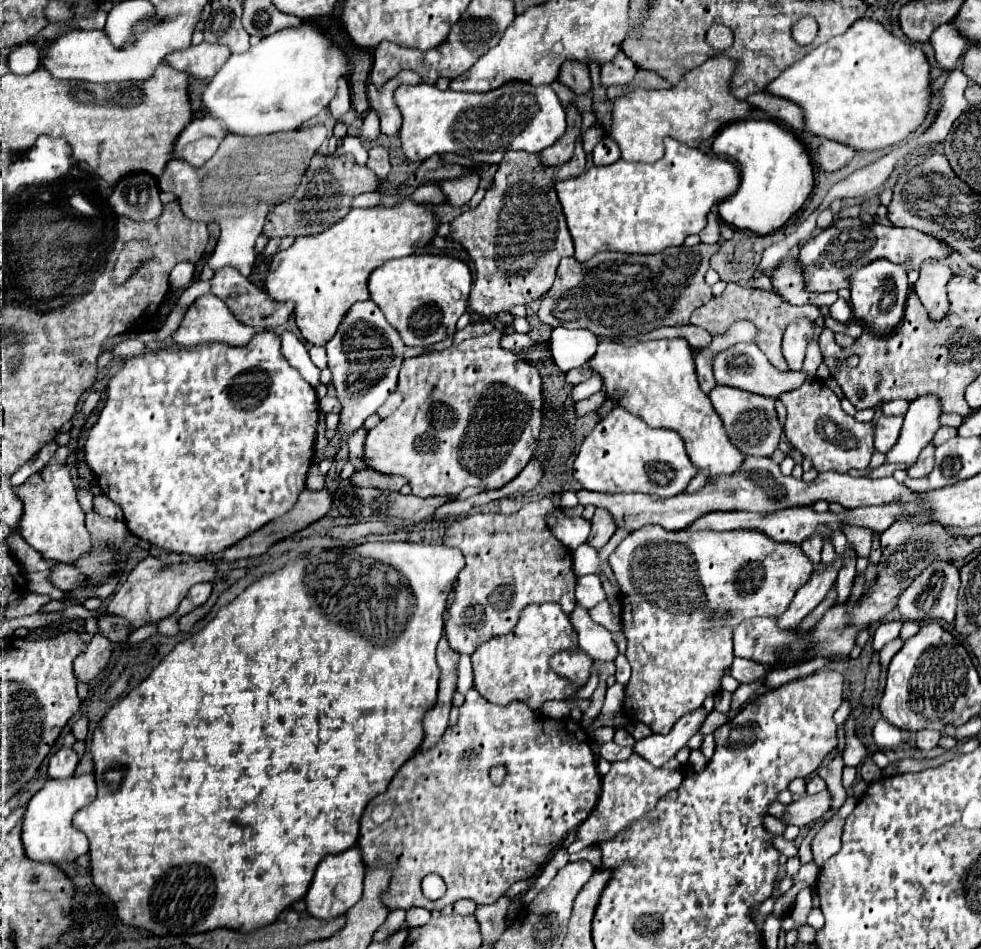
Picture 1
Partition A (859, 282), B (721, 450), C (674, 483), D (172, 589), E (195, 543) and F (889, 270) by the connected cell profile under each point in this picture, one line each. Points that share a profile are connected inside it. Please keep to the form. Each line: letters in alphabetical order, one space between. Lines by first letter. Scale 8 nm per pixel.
A F
B
C
D
E

